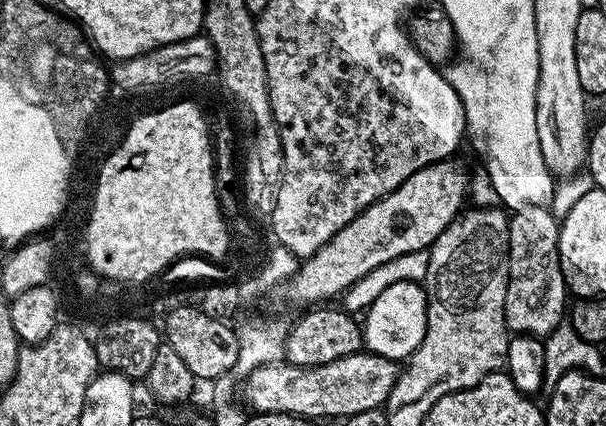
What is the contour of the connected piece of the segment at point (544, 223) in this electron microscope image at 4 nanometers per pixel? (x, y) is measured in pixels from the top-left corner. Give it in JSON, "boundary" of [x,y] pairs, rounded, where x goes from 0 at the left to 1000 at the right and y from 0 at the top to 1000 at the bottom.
{"boundary":[[[906,484],[866,486],[847,498],[842,516],[842,610],[838,613],[838,678],[835,681],[835,714],[832,744],[835,770],[848,786],[871,786],[899,791],[909,786],[929,756],[937,730],[937,685],[931,641],[924,631],[921,601],[921,535],[922,516],[916,514]]]}

